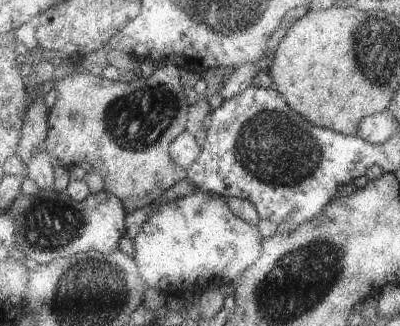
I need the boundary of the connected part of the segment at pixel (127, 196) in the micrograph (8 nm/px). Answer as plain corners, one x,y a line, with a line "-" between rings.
164,66
162,70
156,70
152,78
142,78
132,84
80,73
66,74
60,80
54,80
57,102
48,114
44,147
64,168
78,165
83,166
86,172
98,173
103,179
102,190
118,197
128,214
152,206
152,203
167,197
170,188
186,177
186,172
168,158
170,144
182,133
186,122
188,104
178,78
176,66

